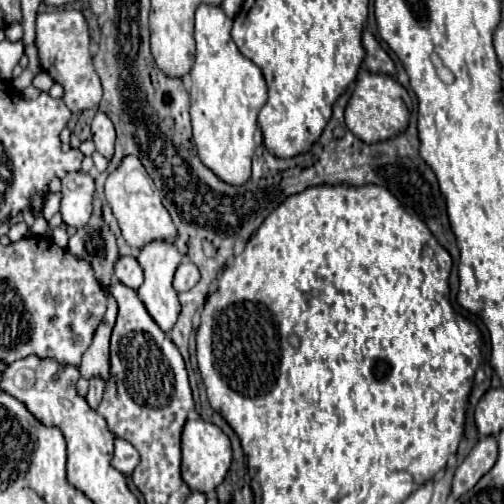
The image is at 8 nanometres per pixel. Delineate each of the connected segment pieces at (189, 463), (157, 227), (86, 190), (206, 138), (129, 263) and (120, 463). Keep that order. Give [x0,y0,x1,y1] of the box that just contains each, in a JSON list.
[[181,418,232,494],[105,156,175,250],[61,172,93,230],[191,4,267,186],[115,256,143,290],[111,436,139,474]]

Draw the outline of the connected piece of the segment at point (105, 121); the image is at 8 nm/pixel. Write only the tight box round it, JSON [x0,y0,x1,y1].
[91,110,115,160]

